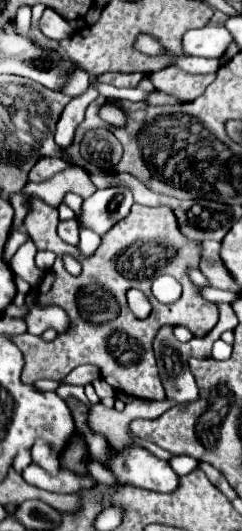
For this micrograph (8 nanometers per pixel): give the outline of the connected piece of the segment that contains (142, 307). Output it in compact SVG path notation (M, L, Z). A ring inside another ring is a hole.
M129 289L127 291L127 303L129 303L129 309L133 311L133 315L137 319L147 319L149 313L151 313L151 305L149 305L149 299L137 291L137 289Z

